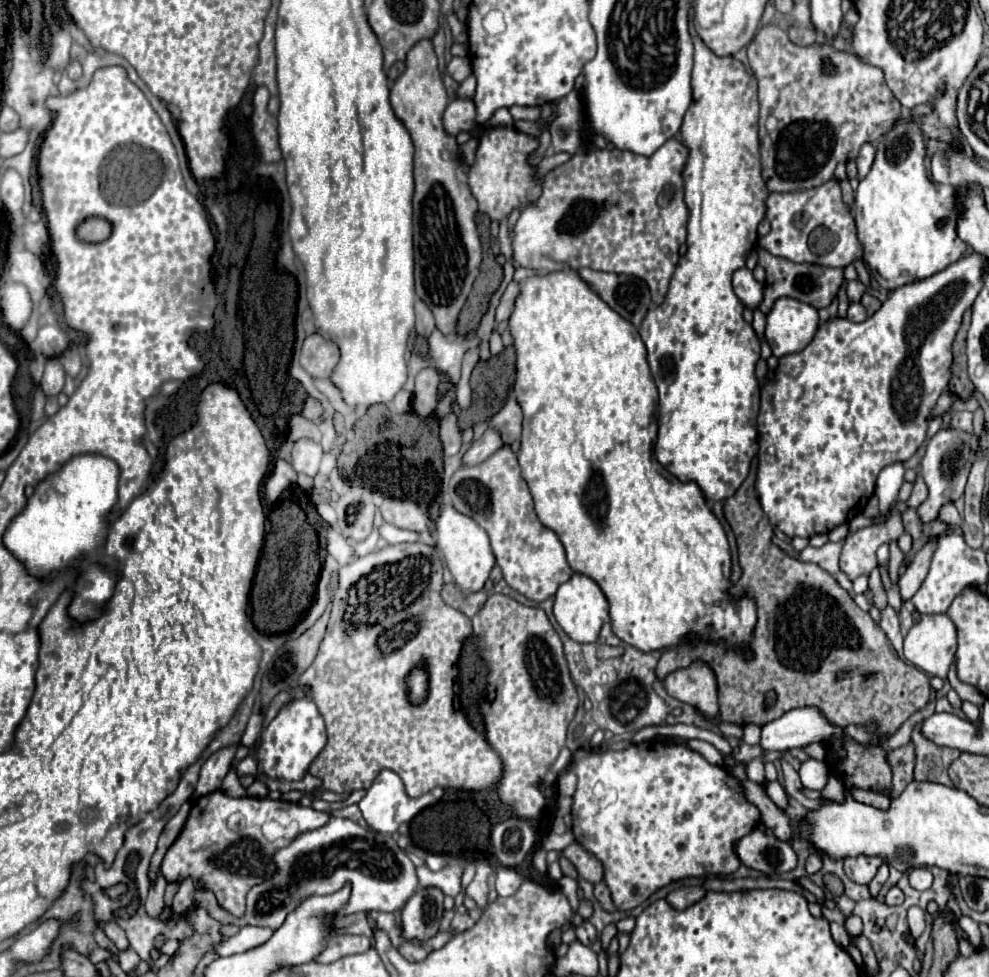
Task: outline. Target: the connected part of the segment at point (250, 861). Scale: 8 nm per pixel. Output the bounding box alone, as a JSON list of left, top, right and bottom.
[162,790,328,918]

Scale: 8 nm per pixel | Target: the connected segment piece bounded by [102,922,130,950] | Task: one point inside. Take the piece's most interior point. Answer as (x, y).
(113, 931)

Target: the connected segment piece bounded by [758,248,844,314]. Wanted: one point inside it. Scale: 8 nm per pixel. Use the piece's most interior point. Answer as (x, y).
(816, 285)

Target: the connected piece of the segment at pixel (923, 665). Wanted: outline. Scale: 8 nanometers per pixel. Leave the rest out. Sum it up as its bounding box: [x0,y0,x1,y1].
[904,614,956,678]

